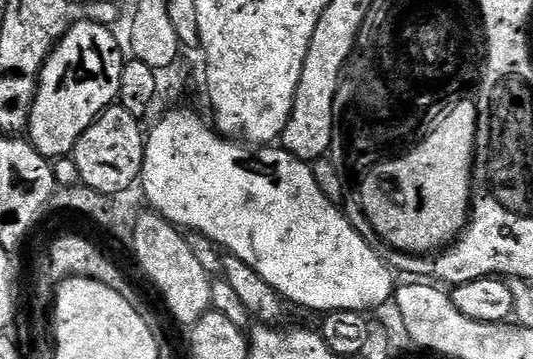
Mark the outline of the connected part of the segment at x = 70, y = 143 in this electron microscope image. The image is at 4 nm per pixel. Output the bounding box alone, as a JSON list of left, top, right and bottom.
[27,20,127,160]

